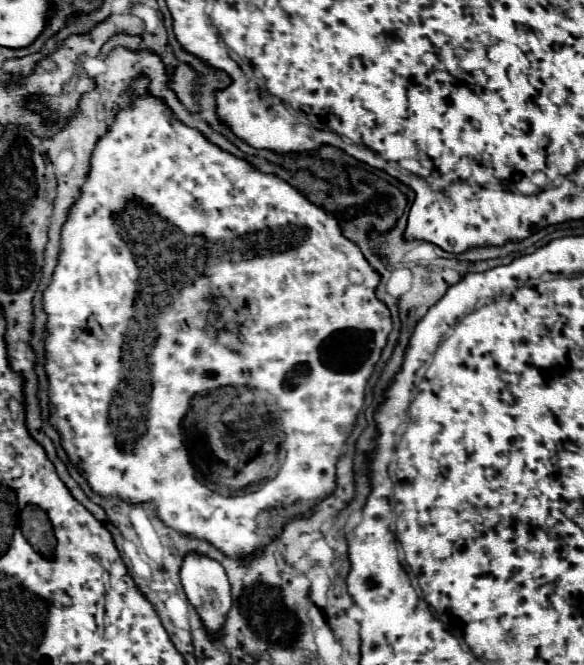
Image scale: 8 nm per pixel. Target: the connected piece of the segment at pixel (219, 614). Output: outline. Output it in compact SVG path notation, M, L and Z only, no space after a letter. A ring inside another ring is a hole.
M191 551L185 555L183 559L183 565L181 565L181 585L185 589L185 595L187 599L191 601L191 605L197 609L203 625L207 627L207 633L211 637L217 635L217 631L223 627L225 623L225 615L227 611L231 609L231 591L229 591L229 581L227 581L227 575L225 575L225 569L221 567L221 563L217 563L215 559L203 555L203 553L197 553L197 551Z

